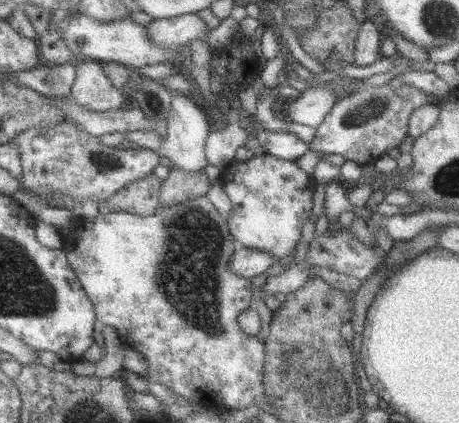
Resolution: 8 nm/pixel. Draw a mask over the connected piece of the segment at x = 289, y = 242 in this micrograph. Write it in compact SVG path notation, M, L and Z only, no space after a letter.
M265 153L247 161L238 161L237 165L233 165L227 173L222 172L221 182L225 183L224 188L233 202L233 211L227 218L234 238L249 249L270 253L274 259L289 257L295 251L299 239L303 237L303 227L305 221L310 218L315 195L316 182L302 168L301 163Z

